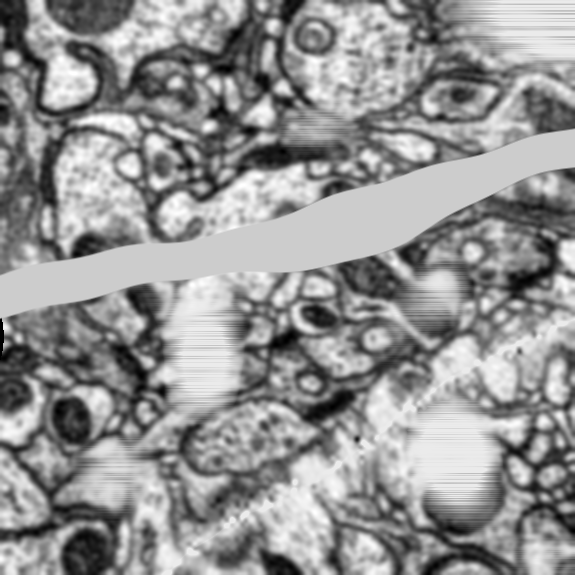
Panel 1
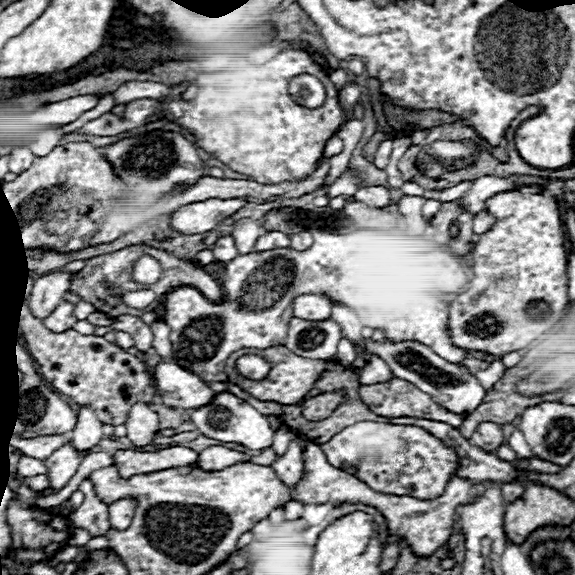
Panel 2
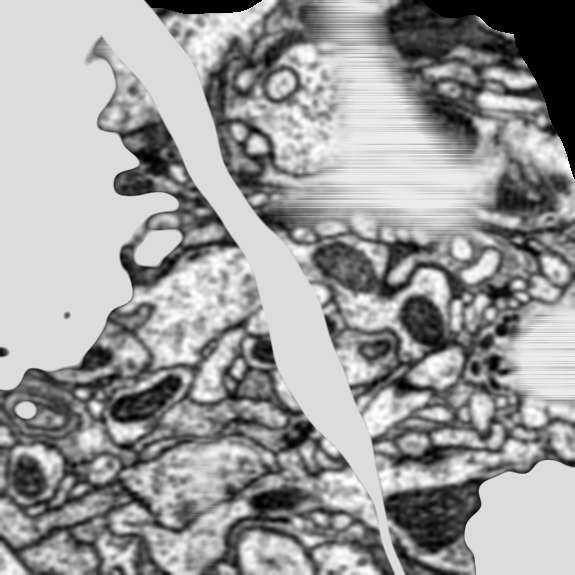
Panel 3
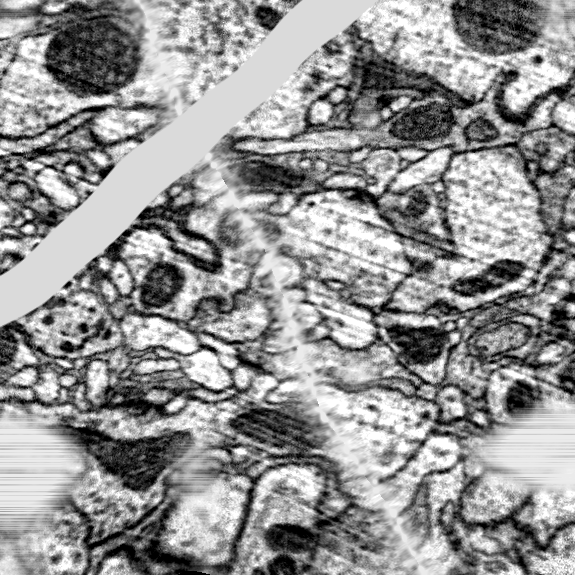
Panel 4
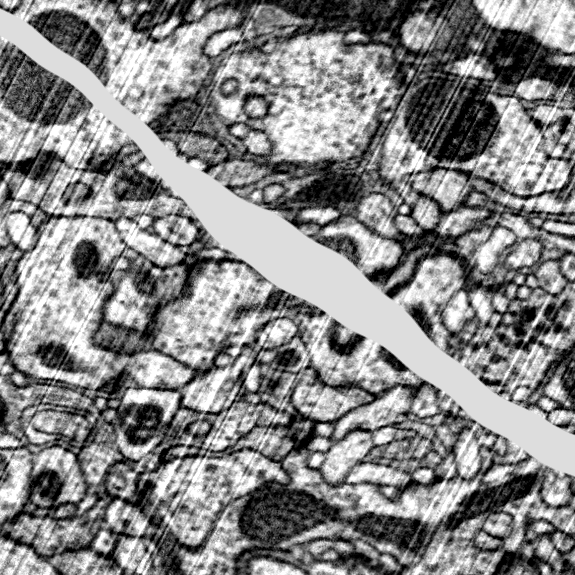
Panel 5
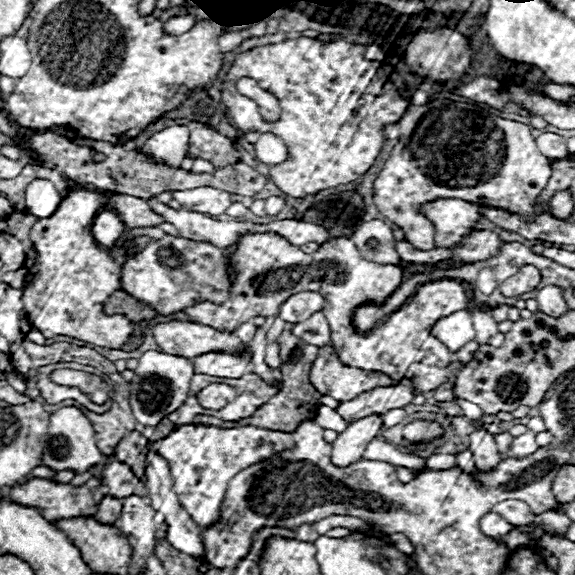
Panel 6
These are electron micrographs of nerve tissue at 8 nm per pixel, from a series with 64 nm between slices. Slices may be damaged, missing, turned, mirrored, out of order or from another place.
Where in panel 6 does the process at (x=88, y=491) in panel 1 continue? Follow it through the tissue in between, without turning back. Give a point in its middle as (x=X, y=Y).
(x=106, y=548)

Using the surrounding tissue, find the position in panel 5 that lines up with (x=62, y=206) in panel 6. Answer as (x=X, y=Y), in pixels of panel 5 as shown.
(x=41, y=238)

